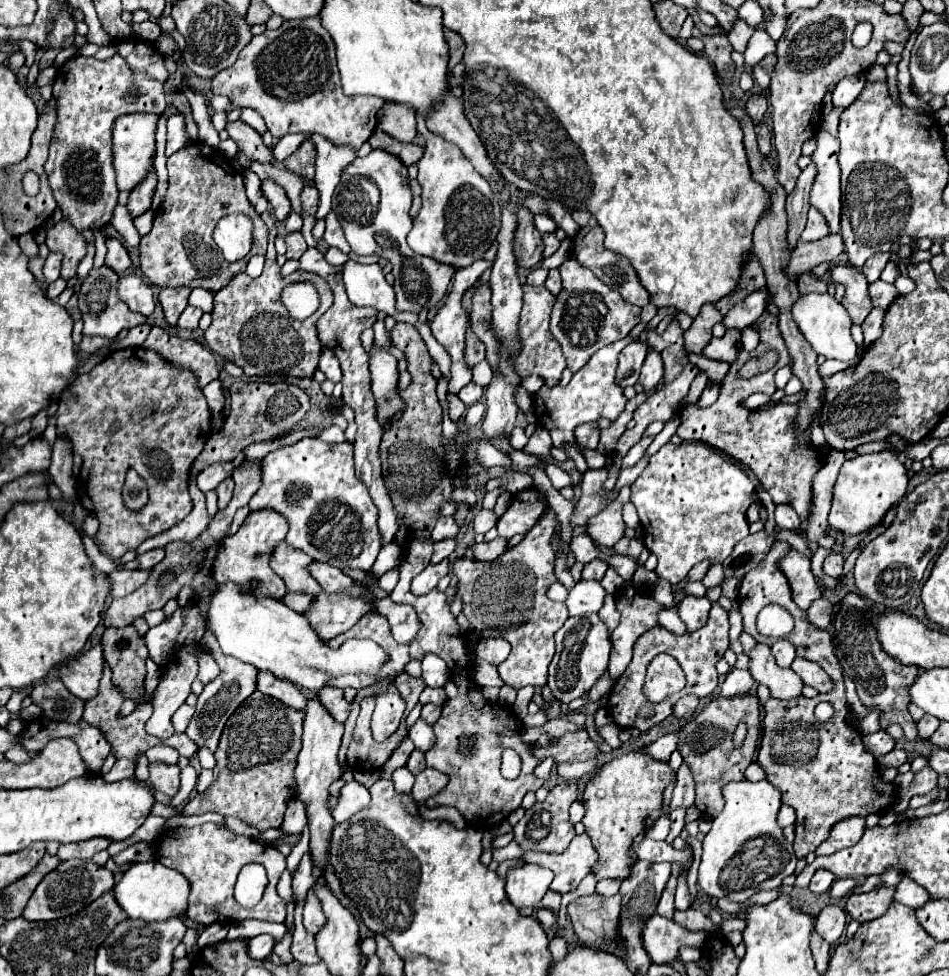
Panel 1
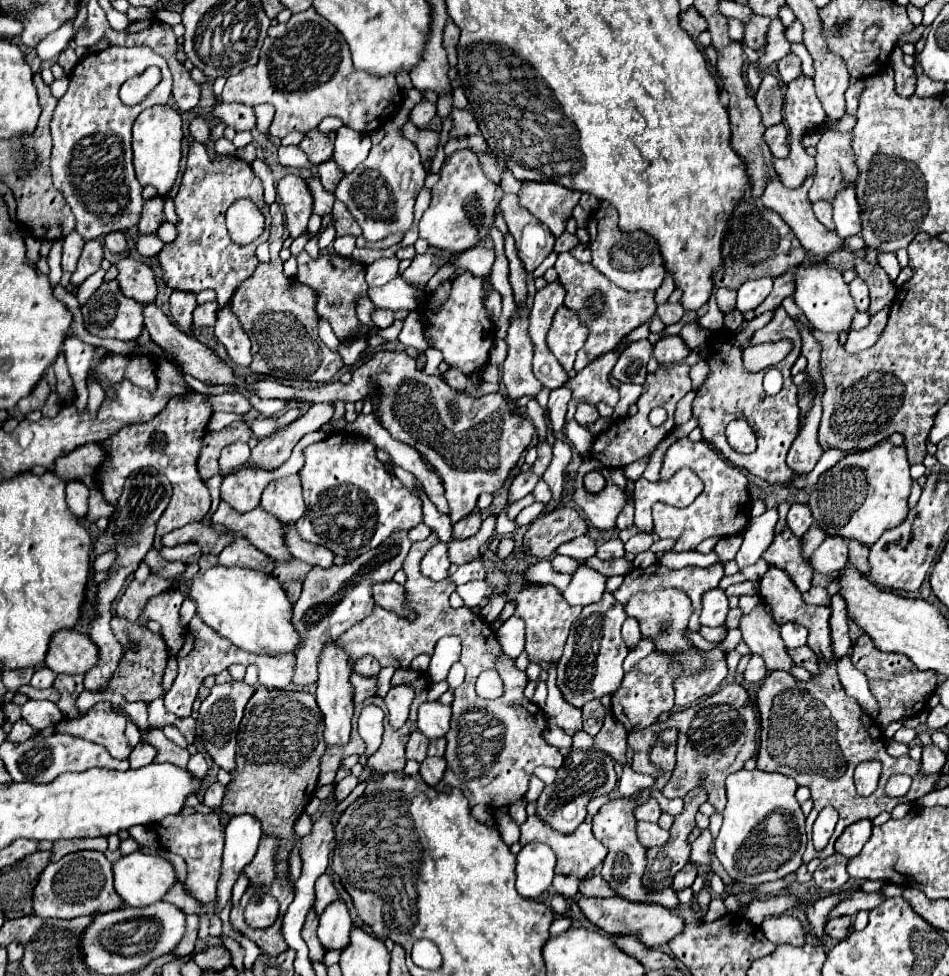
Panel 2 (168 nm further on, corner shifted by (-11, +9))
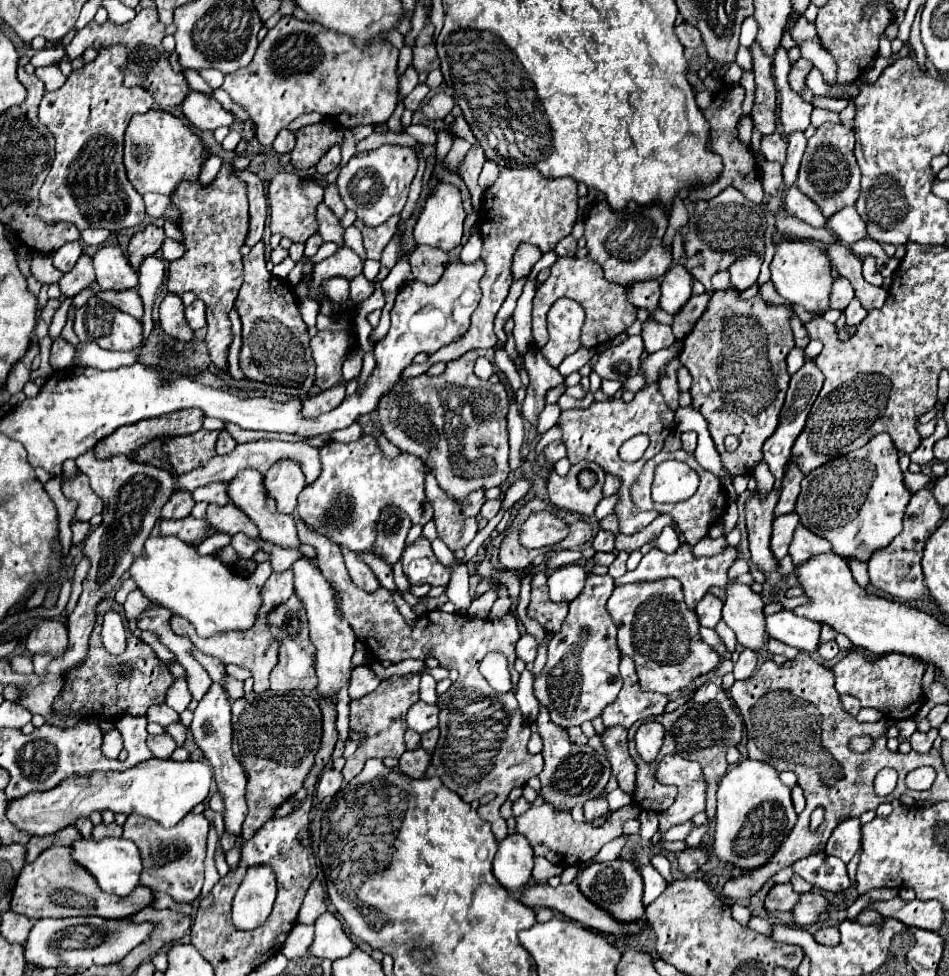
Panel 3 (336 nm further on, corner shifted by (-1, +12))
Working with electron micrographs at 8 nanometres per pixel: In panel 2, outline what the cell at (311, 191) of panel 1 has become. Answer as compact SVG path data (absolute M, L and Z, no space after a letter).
M332 160L320 164L320 166L318 166L318 174L320 174L320 182L322 182L322 186L324 186L326 192L334 192L334 188L336 188L338 182L340 182L340 178L344 176L344 174L340 172L340 168L336 168L336 164L332 164Z

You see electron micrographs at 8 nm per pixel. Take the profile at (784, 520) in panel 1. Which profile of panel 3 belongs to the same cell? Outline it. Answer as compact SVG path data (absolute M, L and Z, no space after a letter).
M788 513L782 515L778 519L774 519L772 523L772 537L770 537L770 551L774 555L774 559L782 559L788 555L788 545L790 545L790 537L794 535L794 529L798 525L798 515L796 513Z

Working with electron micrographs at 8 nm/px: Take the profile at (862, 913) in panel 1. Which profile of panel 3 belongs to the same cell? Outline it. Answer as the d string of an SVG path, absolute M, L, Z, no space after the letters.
M810 891L800 895L800 901L792 907L792 917L796 925L812 925L828 909L828 901L820 891Z

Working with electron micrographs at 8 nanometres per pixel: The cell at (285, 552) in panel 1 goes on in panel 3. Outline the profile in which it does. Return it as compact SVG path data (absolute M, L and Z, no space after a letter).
M210 503L208 505L208 513L206 513L206 521L210 525L214 525L218 531L222 533L228 533L228 535L236 535L236 533L244 533L252 539L260 537L258 533L258 527L232 503L228 505L216 505L216 503Z

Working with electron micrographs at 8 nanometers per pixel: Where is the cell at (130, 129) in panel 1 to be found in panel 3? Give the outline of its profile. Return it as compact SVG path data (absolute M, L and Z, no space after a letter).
M150 109L144 115L134 115L124 137L124 165L134 189L144 195L148 191L174 195L182 181L198 181L204 161L210 157L210 149L192 133L178 117Z

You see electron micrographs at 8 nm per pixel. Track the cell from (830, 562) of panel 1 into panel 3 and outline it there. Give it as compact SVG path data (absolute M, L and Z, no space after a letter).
M798 525L794 531L794 539L790 543L790 557L794 561L794 565L800 565L802 561L820 555L820 553L828 553L830 551L830 543L822 541L822 537L810 533L806 527Z

